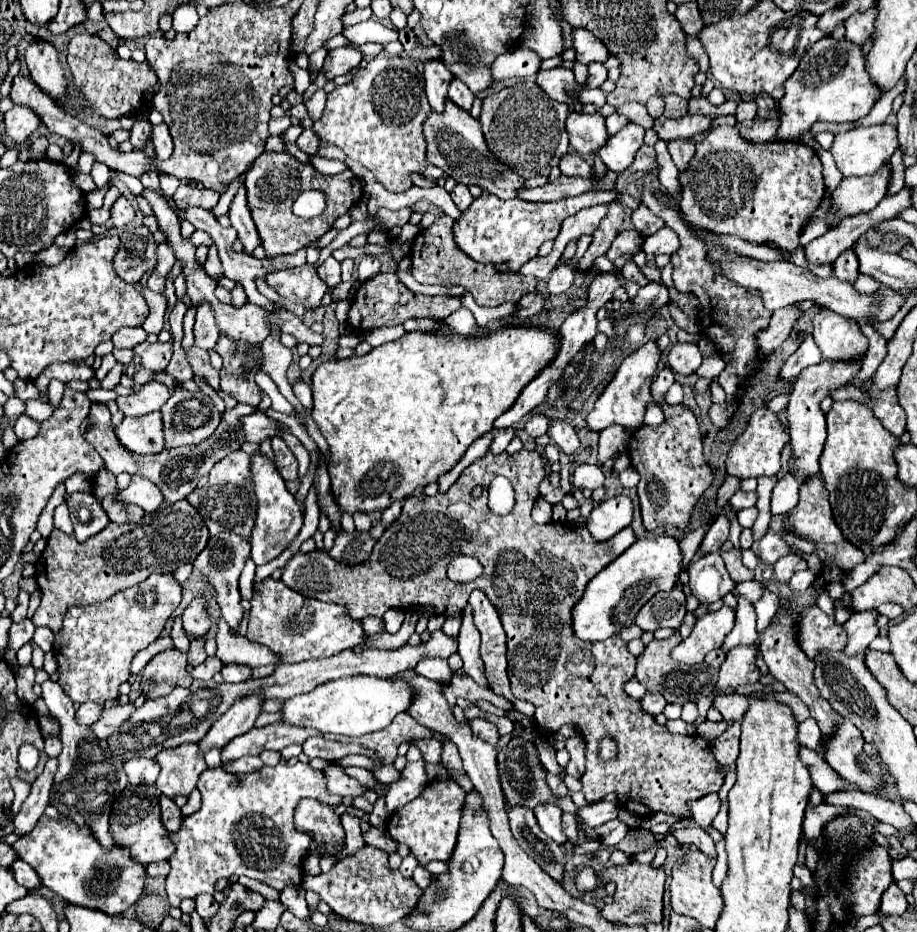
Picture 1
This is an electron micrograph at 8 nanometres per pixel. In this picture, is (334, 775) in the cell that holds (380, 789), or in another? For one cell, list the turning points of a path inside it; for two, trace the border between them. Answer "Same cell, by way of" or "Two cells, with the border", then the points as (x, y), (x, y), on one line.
Two cells, with the border (344, 769), (347, 776), (358, 780), (369, 791)

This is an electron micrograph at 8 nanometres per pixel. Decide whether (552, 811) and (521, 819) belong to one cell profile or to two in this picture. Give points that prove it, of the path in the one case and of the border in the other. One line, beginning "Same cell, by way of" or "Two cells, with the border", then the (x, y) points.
Two cells, with the border (534, 811), (534, 816), (544, 834), (547, 834), (558, 844), (563, 843)

